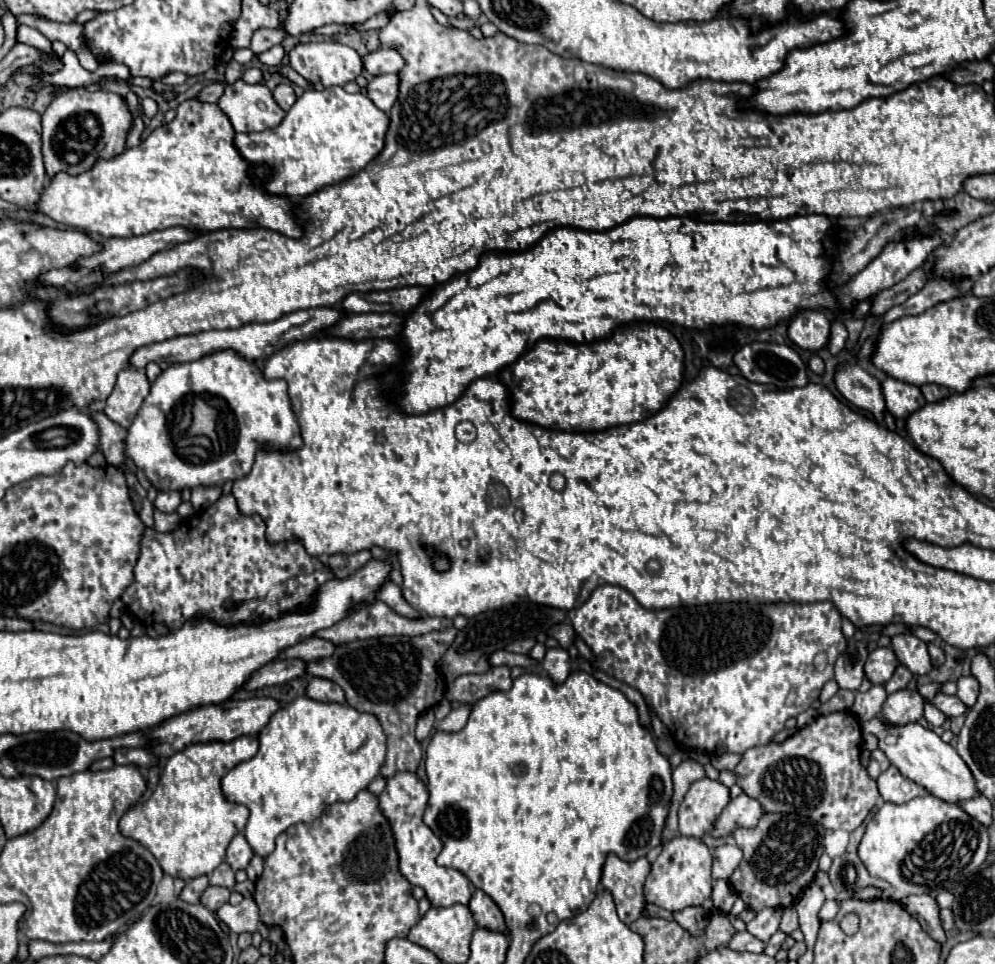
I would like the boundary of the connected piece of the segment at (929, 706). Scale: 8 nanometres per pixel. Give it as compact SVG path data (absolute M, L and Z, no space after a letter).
M925 703L925 715L923 715L925 719L927 719L927 723L931 723L933 727L941 727L945 721L947 721L947 715L945 713L941 713L933 703Z

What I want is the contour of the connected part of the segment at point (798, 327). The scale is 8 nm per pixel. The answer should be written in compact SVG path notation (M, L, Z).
M801 309L787 325L789 339L807 351L819 351L827 345L831 321L825 313L815 309Z

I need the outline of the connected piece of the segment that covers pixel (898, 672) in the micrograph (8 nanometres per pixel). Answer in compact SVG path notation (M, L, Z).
M899 665L899 667L895 669L893 677L891 677L883 687L885 687L885 691L887 691L887 693L895 693L895 691L899 691L899 689L905 689L905 687L909 685L909 681L911 681L911 679L913 679L911 671L909 671L907 667Z

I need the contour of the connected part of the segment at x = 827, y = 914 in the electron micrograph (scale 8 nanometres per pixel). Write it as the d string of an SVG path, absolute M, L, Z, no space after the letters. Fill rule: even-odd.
M827 899L827 901L823 903L821 911L819 911L819 921L825 923L825 921L833 919L833 917L839 913L839 903L841 903L839 899Z

